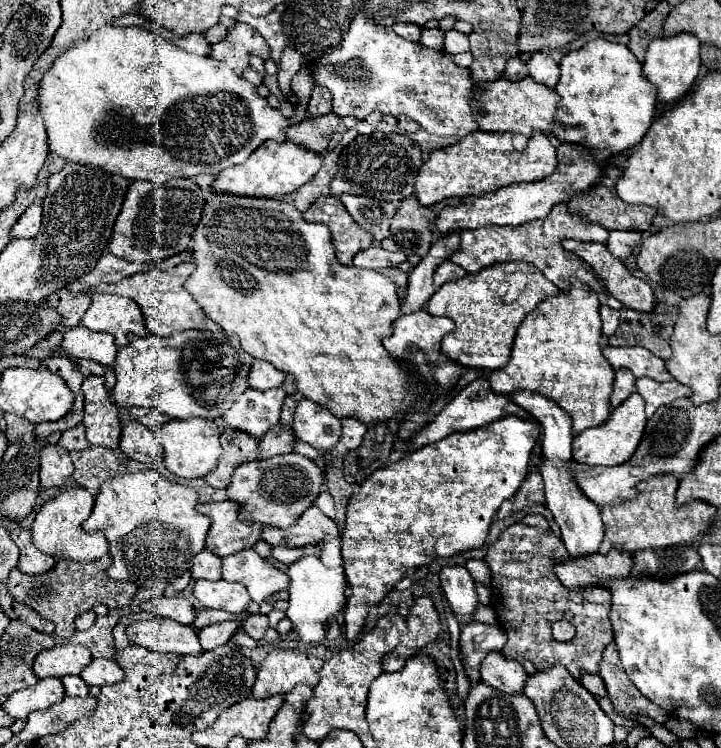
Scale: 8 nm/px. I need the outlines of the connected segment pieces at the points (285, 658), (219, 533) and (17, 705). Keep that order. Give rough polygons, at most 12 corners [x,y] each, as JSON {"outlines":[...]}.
{"outlines":[[[273,650],[259,664],[253,696],[265,700],[315,686],[321,660]],[[231,500],[199,504],[207,550],[219,558],[253,548],[261,524],[239,520]],[[59,678],[13,692],[1,708],[27,720],[65,698]]]}

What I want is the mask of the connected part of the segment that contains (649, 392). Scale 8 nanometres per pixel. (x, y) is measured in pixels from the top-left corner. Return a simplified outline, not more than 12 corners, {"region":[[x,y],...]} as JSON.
{"region":[[639,378],[637,392],[645,398],[651,418],[659,406],[691,398],[685,384]]}

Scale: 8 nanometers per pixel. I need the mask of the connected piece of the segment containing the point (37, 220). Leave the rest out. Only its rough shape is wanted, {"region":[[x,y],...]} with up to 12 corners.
{"region":[[33,204],[11,230],[13,238],[33,238],[41,226],[41,206]]}

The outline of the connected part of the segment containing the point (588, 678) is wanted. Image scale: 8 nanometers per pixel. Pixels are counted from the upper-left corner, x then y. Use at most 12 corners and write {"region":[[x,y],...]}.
{"region":[[583,674],[581,684],[597,698],[607,694],[599,676]]}

